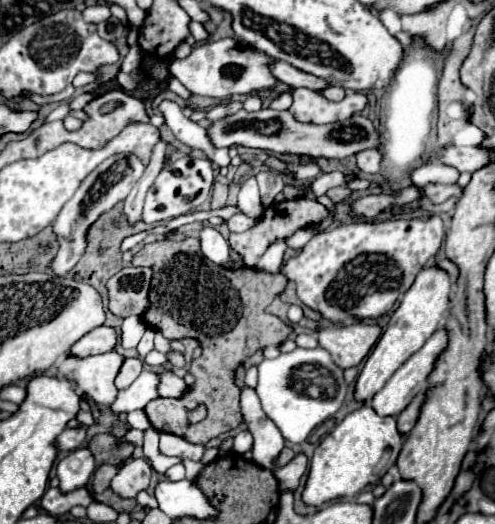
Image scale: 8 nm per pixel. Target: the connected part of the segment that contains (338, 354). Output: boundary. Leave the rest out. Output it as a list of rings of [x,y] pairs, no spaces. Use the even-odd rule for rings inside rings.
[[[350,323],[350,325],[332,325],[318,327],[318,343],[326,349],[334,363],[342,369],[356,367],[372,349],[372,345],[382,335],[378,325],[370,323]]]

